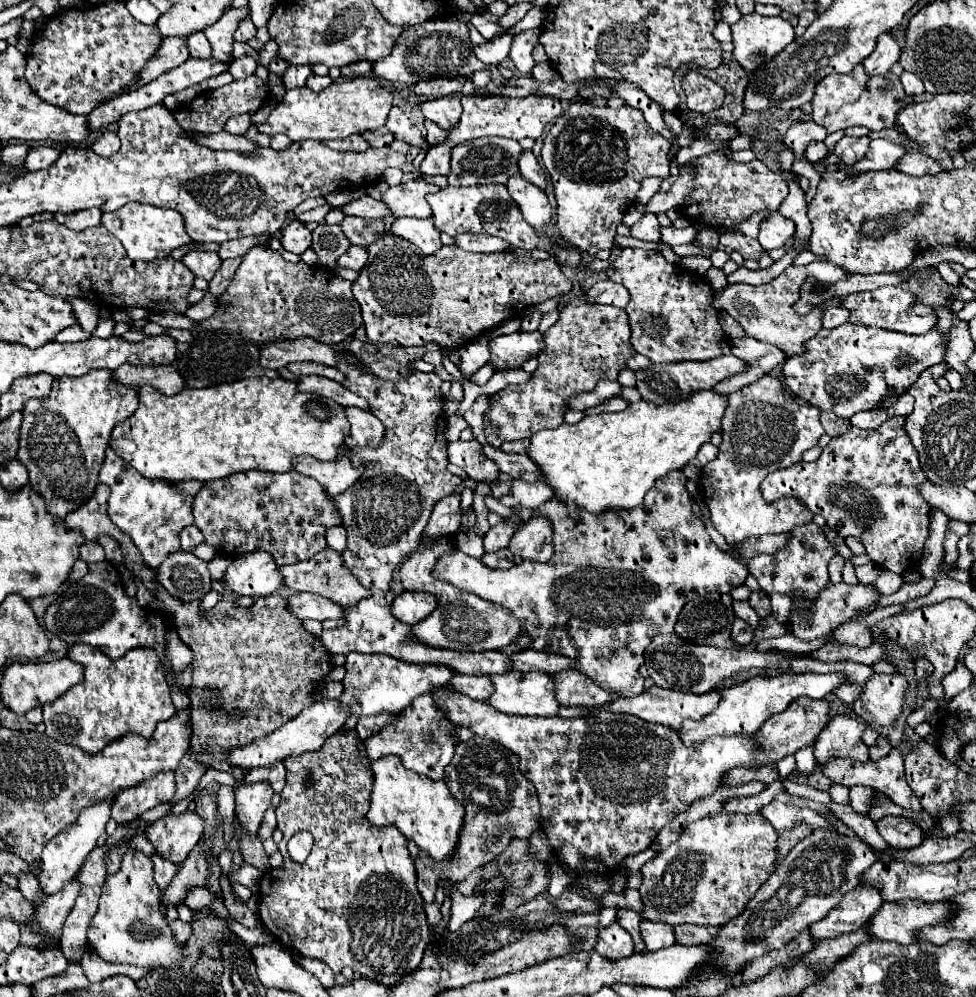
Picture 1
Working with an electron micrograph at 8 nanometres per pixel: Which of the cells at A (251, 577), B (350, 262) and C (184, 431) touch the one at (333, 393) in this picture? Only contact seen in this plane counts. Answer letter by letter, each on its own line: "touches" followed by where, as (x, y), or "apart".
A: apart
B: apart
C: touches (311, 392)

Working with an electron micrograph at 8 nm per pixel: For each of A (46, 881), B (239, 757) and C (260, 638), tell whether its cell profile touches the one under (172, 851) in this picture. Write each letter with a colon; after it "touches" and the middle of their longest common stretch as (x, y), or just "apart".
A: apart
B: apart
C: touches (159, 818)

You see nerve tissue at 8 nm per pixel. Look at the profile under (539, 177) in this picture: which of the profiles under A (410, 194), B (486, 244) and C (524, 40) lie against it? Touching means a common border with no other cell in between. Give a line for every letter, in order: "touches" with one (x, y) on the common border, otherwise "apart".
A: apart
B: apart
C: apart

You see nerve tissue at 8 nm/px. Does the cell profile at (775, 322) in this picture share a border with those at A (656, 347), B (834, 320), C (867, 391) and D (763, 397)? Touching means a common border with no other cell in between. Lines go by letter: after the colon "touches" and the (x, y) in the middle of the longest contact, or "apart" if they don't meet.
A: touches (712, 304)
B: touches (821, 316)
C: touches (804, 345)
D: apart

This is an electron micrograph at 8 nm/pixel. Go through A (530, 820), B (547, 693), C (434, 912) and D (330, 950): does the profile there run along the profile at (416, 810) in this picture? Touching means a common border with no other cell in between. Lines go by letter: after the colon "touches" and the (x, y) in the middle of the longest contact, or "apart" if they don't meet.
A: touches (460, 829)
B: apart
C: apart
D: touches (369, 806)

